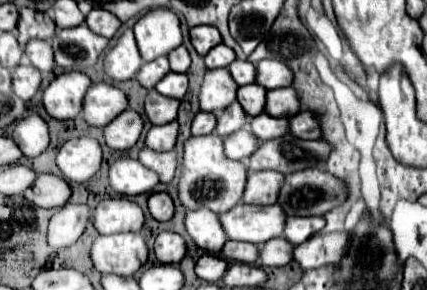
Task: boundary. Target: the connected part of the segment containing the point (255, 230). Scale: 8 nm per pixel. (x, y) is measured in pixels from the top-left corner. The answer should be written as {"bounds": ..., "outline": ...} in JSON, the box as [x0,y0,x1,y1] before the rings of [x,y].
{"bounds":[218,203,284,243],"outline":[[[238,203],[232,211],[218,215],[220,225],[228,239],[266,243],[272,237],[280,237],[284,229],[284,213],[276,205],[254,207]]]}

